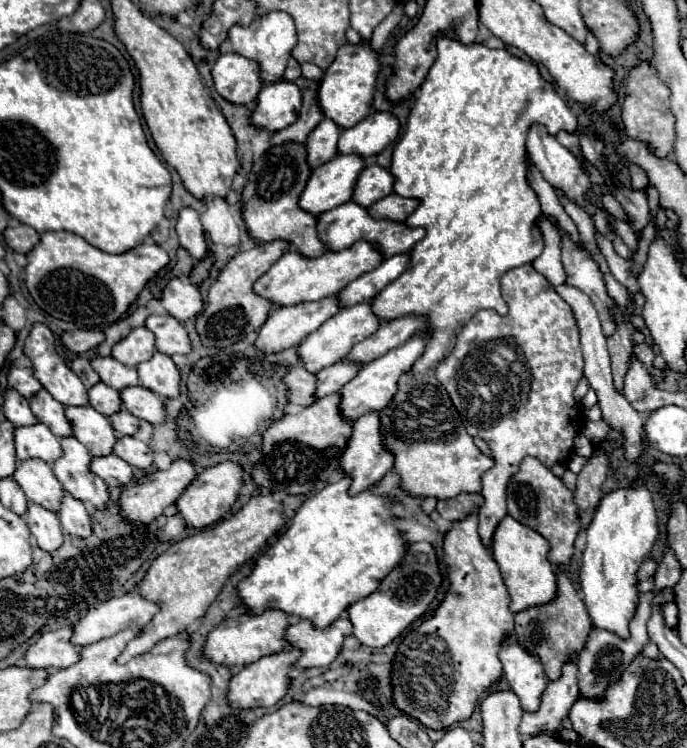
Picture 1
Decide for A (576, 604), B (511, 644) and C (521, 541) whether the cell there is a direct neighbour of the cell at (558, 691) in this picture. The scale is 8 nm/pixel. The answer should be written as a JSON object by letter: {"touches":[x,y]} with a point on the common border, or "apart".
{"A":{"touches":[561,668]},"B":{"touches":[540,698]},"C":"apart"}

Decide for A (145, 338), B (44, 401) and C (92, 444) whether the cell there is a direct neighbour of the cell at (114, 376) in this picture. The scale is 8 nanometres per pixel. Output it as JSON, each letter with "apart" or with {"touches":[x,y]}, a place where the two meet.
{"A":{"touches":[122,362]},"B":"apart","C":"apart"}

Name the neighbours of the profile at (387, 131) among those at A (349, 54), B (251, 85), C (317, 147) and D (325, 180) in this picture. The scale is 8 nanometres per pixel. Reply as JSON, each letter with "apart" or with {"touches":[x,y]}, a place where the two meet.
{"A":{"touches":[357,122]},"B":"apart","C":{"touches":[337,142]},"D":{"touches":[354,154]}}

